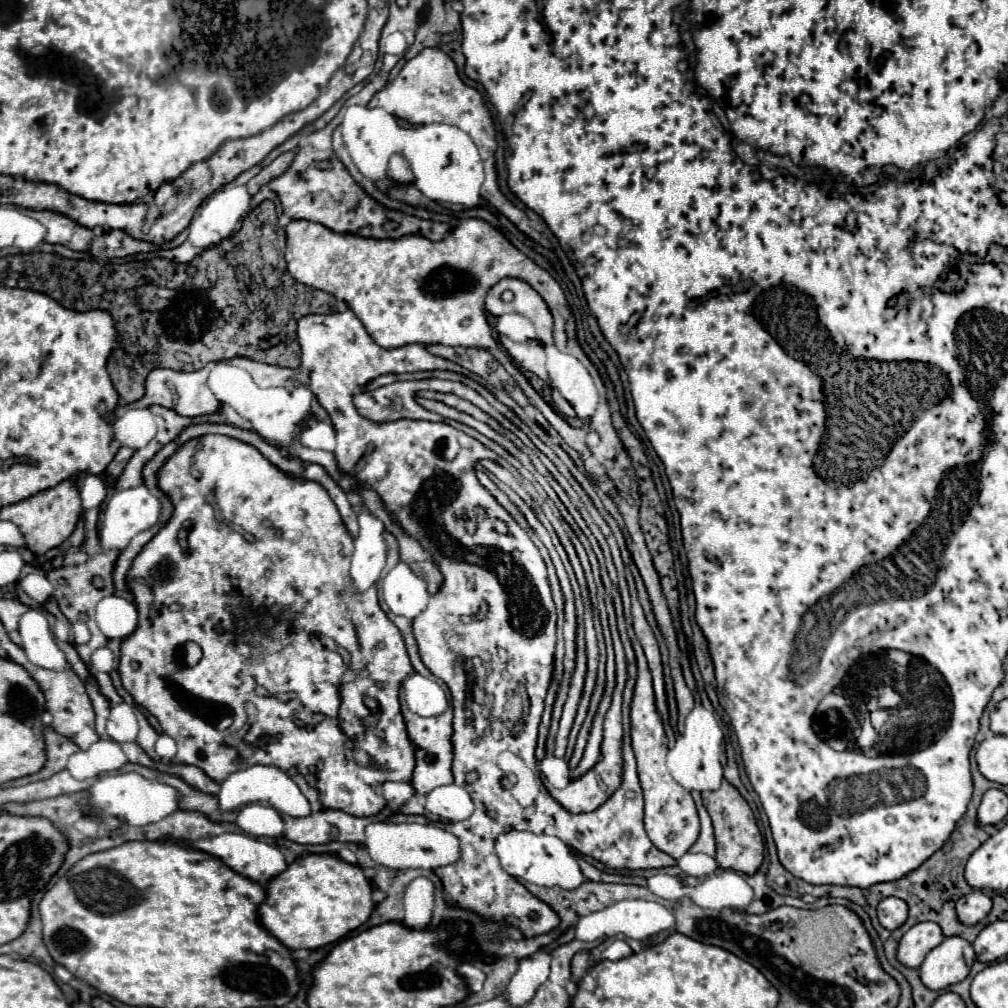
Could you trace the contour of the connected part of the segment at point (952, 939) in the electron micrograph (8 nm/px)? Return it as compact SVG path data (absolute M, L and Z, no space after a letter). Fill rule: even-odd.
M949 936L927 954L919 968L919 978L929 990L945 990L965 980L973 962L973 946L959 936Z

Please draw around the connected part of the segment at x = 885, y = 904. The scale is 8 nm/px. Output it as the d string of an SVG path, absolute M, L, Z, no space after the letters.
M883 898L877 906L877 918L879 918L879 924L887 930L895 930L899 928L905 920L907 920L907 904L899 898Z

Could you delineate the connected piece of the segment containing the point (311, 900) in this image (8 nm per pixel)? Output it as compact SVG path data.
M311 854L287 866L285 872L271 878L267 896L257 908L259 924L289 950L321 948L337 942L359 928L373 912L371 884L359 866L347 864L337 856Z

